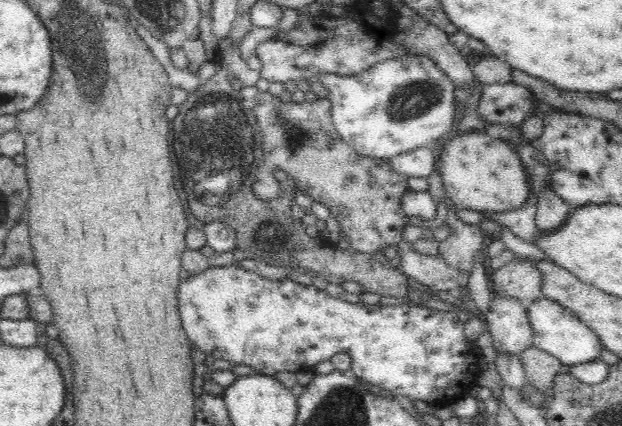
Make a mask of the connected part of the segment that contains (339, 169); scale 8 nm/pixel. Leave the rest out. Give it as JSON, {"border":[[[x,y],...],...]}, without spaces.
{"border":[[[259,92],[250,108],[263,134],[263,162],[260,172],[284,170],[295,181],[297,189],[308,194],[314,203],[322,203],[330,209],[331,216],[338,221],[341,232],[346,237],[350,249],[356,252],[375,255],[388,246],[402,242],[402,232],[409,224],[409,217],[401,208],[401,199],[409,190],[406,185],[408,175],[398,174],[382,159],[364,157],[350,148],[334,126],[331,117],[330,99],[318,99],[313,102],[284,103],[284,100],[267,92]]]}

